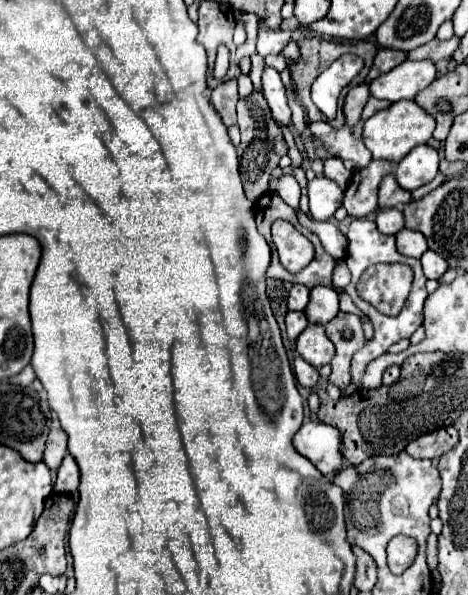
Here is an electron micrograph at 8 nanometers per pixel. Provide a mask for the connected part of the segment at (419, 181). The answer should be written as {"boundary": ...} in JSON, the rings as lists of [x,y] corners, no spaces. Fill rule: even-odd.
{"boundary":[[[416,146],[406,154],[406,158],[396,166],[396,180],[406,190],[416,190],[434,180],[438,174],[438,152],[428,146]]]}

